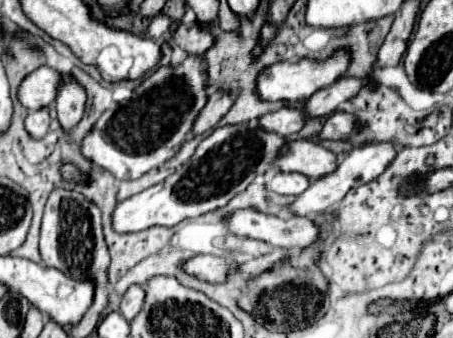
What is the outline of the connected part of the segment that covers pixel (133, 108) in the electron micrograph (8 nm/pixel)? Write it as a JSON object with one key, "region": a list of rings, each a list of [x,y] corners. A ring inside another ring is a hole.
{"region":[[[187,55],[181,65],[177,67],[157,67],[149,77],[141,81],[139,87],[133,91],[133,99],[127,105],[115,105],[107,109],[99,121],[93,125],[93,129],[83,139],[83,155],[103,169],[111,171],[117,179],[137,179],[145,175],[151,169],[157,169],[165,161],[169,161],[183,145],[187,135],[193,129],[193,123],[197,115],[201,113],[201,107],[207,103],[207,67],[205,57]]]}

